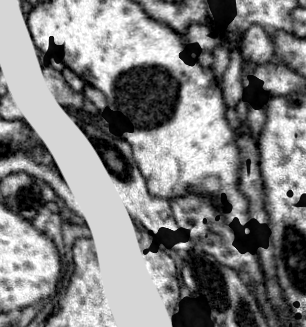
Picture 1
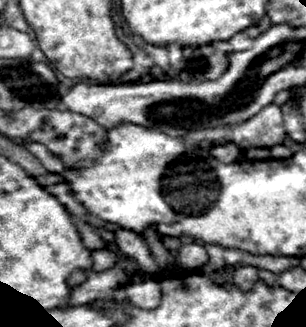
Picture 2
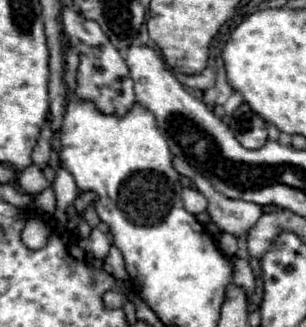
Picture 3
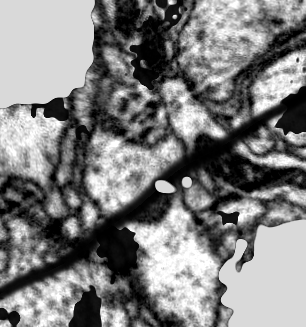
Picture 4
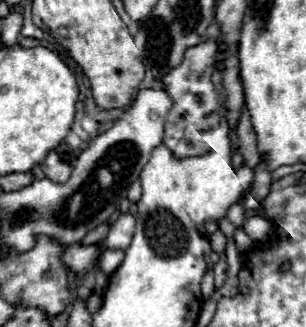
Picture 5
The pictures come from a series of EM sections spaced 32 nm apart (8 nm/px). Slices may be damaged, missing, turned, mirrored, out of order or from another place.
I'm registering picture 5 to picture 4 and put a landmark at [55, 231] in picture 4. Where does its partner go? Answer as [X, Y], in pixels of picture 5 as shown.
[277, 232]

